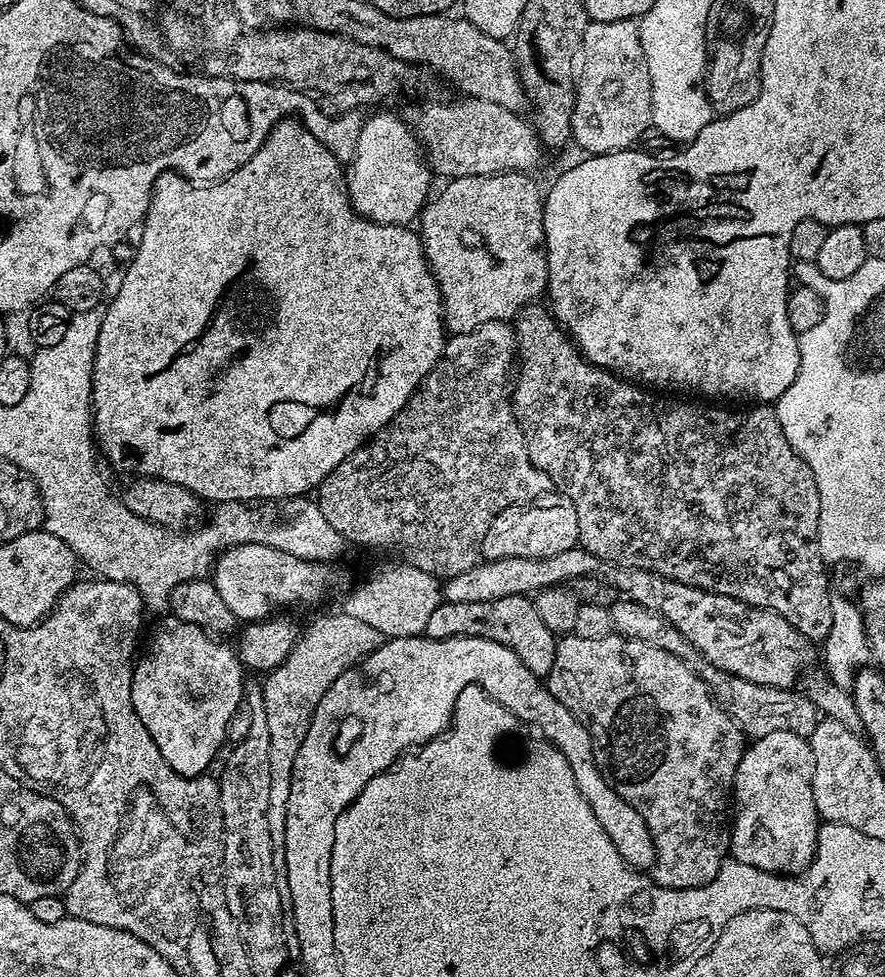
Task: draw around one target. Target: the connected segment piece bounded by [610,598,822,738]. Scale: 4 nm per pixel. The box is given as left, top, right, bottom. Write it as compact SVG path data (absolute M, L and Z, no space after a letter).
M617 599L610 607L610 618L615 635L646 642L646 646L654 646L658 650L666 650L666 654L674 654L678 662L685 664L705 684L712 693L712 699L734 723L740 725L745 737L755 738L774 734L777 730L790 730L790 734L810 738L822 719L814 702L810 702L810 698L803 691L762 686L746 682L746 678L738 678L726 670L718 670L718 666L714 666L714 662L706 659L694 646L690 646L690 642L686 642L686 638L682 638L682 634L678 634L678 630L674 630L670 622L666 622L666 618L654 614L654 610L646 610L646 606L638 606L638 602Z

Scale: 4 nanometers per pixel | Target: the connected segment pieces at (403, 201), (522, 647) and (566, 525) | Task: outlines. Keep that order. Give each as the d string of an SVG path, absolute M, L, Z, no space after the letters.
M388 112L369 115L365 119L362 135L358 138L358 150L346 168L346 179L348 197L359 216L379 224L408 226L428 203L434 176L416 133L401 117L400 120Z
M527 596L514 598L494 598L494 602L450 602L444 600L427 623L425 636L442 640L444 638L486 638L490 642L498 642L498 646L506 646L506 650L514 650L518 658L522 658L526 670L530 674L546 678L554 666L554 650L558 639L555 632L546 630L536 609L535 599Z
M559 494L540 496L531 504L521 504L507 508L490 522L486 538L482 538L480 554L484 560L498 558L550 558L566 550L577 547L580 542L578 534L578 510L570 498Z

